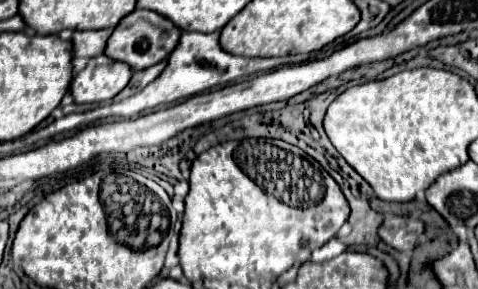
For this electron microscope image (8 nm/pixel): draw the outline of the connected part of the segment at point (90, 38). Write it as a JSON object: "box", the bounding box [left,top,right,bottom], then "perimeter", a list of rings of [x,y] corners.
{"box":[73,29,113,57],"perimeter":[[[99,29],[99,31],[73,31],[73,57],[95,57],[103,53],[105,43],[113,29]]]}

